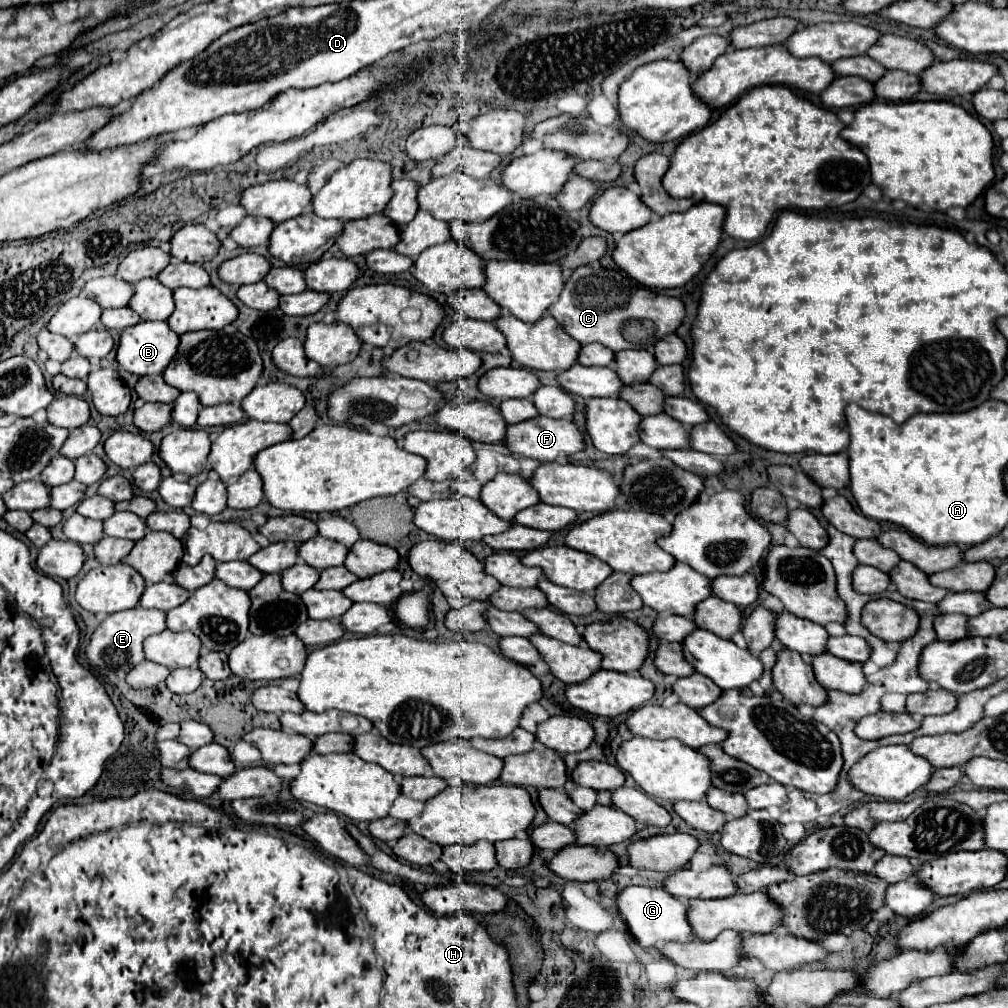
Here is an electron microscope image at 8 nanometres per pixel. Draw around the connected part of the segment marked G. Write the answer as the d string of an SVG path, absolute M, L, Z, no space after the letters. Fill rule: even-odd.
M625 887L617 895L617 911L619 917L629 927L629 933L637 939L641 947L659 947L659 943L667 941L691 941L691 927L687 925L685 905L667 895L665 889L651 889L651 887Z

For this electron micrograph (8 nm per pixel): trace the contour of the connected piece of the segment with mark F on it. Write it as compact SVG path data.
M533 417L523 423L507 425L507 435L503 445L513 455L523 455L529 459L535 459L539 463L551 463L559 457L569 457L583 449L583 435L581 431L569 421L569 419L549 419L549 417Z

